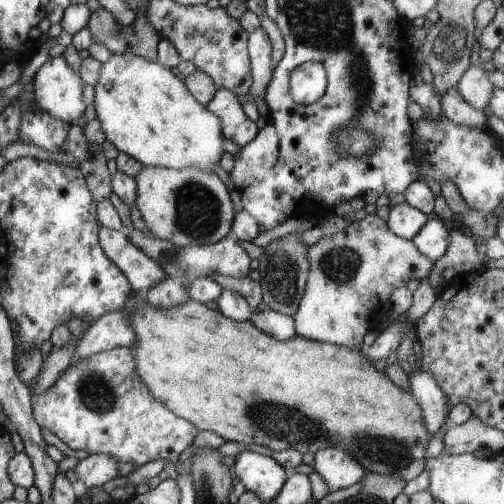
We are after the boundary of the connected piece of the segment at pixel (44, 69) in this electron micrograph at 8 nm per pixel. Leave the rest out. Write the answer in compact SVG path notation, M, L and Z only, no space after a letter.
M50 57L33 77L34 102L53 117L73 123L84 114L84 83L64 57Z

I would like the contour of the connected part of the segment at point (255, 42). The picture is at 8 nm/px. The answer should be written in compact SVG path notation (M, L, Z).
M262 25L252 32L248 50L251 51L252 96L264 100L268 84L272 80L274 62L270 39Z

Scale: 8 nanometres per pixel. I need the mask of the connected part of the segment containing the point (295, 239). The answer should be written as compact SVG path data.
M293 232L271 241L262 248L264 253L258 258L258 269L263 300L268 309L292 317L298 310L309 275L308 246L301 241L300 233Z

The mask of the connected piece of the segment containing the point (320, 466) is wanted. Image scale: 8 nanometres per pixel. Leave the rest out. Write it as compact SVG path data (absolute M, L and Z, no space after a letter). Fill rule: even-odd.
M332 447L319 450L312 466L326 482L328 492L360 483L367 474L360 468L360 462L354 462L346 450Z

